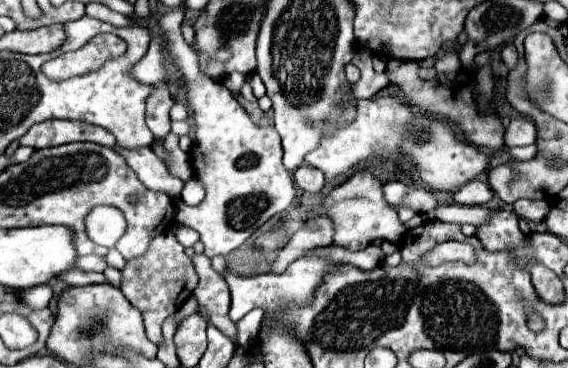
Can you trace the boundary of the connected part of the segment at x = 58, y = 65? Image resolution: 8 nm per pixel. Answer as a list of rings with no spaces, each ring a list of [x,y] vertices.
[[[100,34],[92,38],[84,48],[76,52],[68,52],[60,58],[50,58],[42,66],[44,74],[56,82],[68,80],[72,76],[88,74],[92,70],[98,70],[104,62],[116,60],[126,54],[126,42],[114,34]]]

